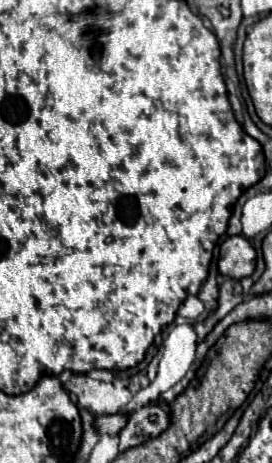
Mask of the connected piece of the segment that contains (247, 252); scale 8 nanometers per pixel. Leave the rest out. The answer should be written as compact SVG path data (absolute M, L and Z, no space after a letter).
M229 236L221 244L219 272L229 278L245 278L255 270L255 248L245 236Z

